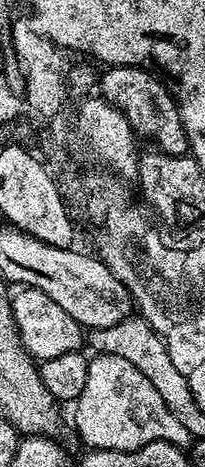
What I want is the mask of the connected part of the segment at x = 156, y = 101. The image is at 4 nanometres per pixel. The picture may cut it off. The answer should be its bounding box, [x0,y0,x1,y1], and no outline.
[99,64,189,156]

